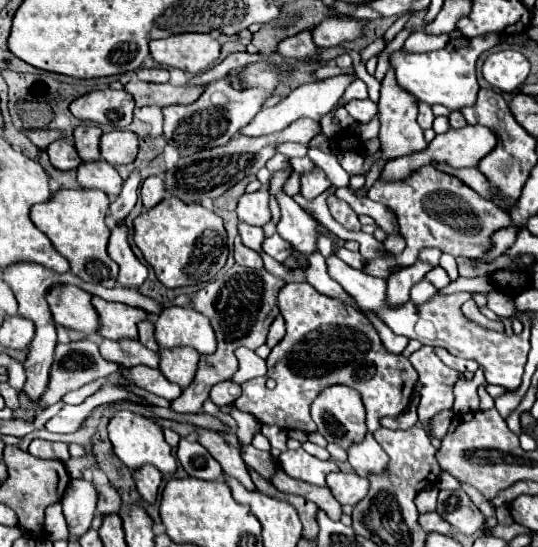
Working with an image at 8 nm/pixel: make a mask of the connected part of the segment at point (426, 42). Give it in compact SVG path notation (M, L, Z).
M413 32L405 44L403 44L403 52L405 54L419 54L419 52L431 52L431 50L441 50L445 48L449 42L449 36L447 34L441 34L441 36L429 36L429 34L423 34L421 32Z

